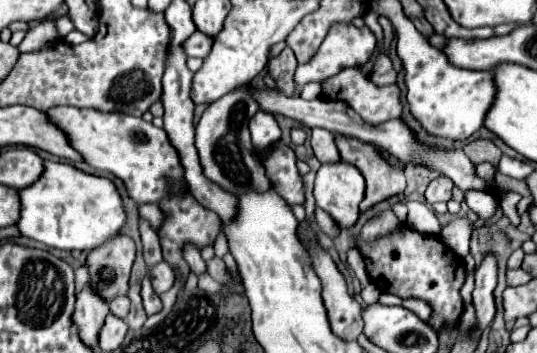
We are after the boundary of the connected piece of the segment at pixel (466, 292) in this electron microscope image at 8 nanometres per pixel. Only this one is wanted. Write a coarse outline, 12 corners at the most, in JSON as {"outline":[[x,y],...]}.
{"outline":[[475,270],[467,274],[460,290],[465,306],[472,303]]}

